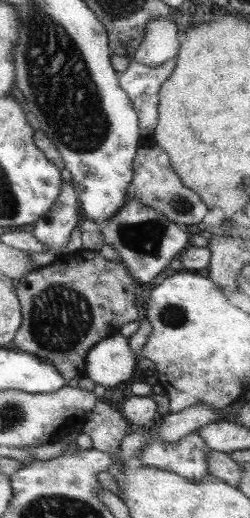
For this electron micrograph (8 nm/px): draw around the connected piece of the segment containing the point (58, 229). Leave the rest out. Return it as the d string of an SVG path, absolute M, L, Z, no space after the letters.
M67 182L63 188L60 198L50 209L50 214L39 218L35 222L32 234L47 246L51 253L57 253L57 250L65 248L70 236L77 229L79 214L77 214L77 190L71 182Z

